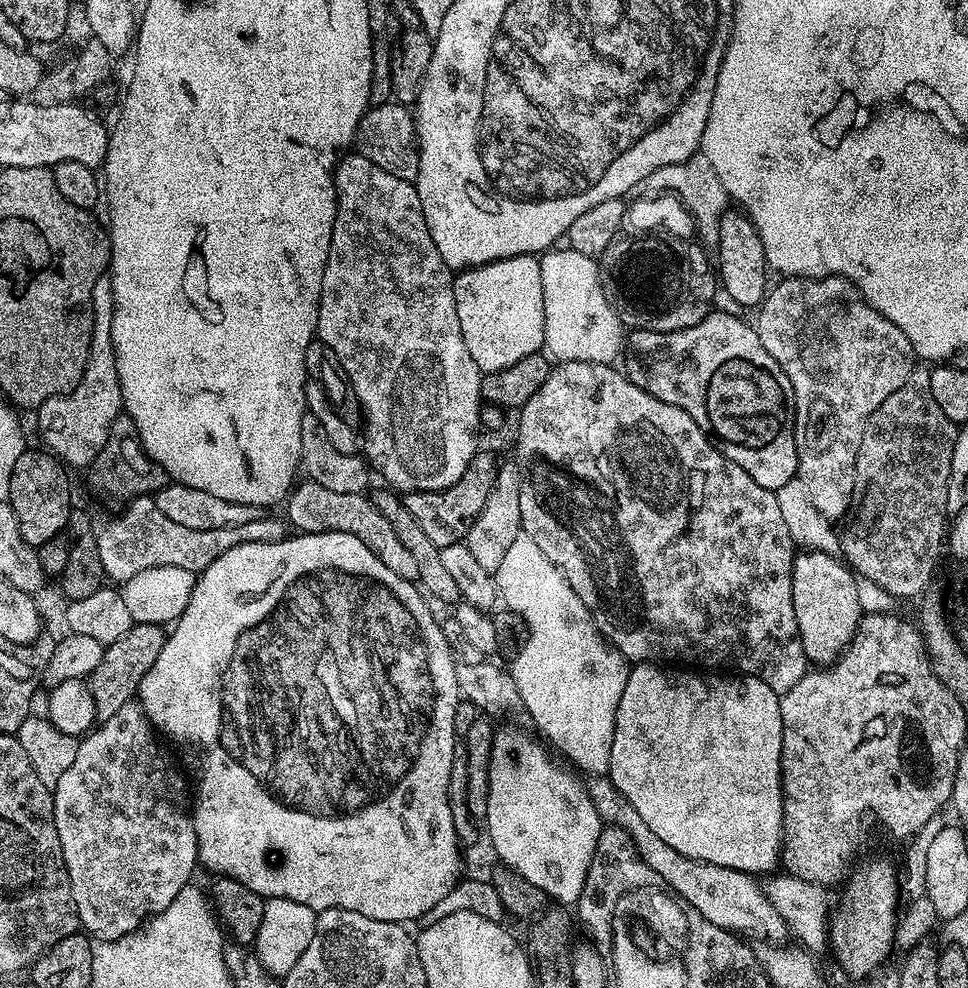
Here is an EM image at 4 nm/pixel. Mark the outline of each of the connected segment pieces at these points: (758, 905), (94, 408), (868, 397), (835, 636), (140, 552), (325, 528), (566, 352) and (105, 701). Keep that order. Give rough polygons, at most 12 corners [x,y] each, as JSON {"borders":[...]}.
{"borders":[[[612,785],[586,787],[605,825],[706,922],[789,939],[755,875],[678,854]],[[98,278],[84,377],[34,412],[43,447],[87,469],[124,407],[112,281]],[[844,276],[773,283],[754,327],[790,378],[797,477],[847,517],[866,422],[910,338]],[[792,561],[794,618],[813,665],[832,664],[862,615],[852,569]],[[152,496],[96,530],[105,577],[154,566],[205,572],[226,550],[286,536],[268,514],[190,530]],[[305,479],[286,497],[297,533],[362,538],[385,566],[418,581],[394,526],[364,494]],[[539,257],[544,348],[556,362],[612,364],[626,327],[599,263]],[[133,624],[86,681],[97,721],[137,699],[161,625]]]}

